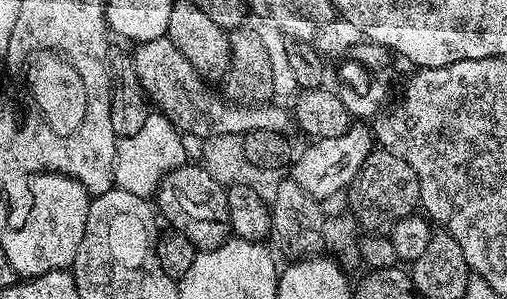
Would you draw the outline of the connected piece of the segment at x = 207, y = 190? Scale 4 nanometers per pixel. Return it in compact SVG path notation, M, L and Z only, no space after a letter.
M180 165L172 167L167 176L157 185L159 203L157 211L167 218L166 226L179 231L199 251L212 251L232 238L229 221L227 187L219 184L201 165Z

